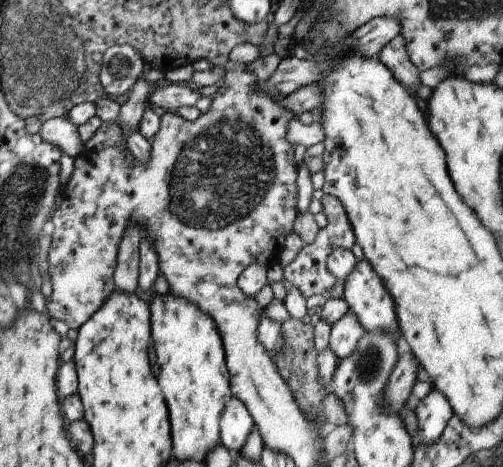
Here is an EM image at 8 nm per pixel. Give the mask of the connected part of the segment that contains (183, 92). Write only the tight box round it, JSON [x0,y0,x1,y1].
[148,84,201,113]

